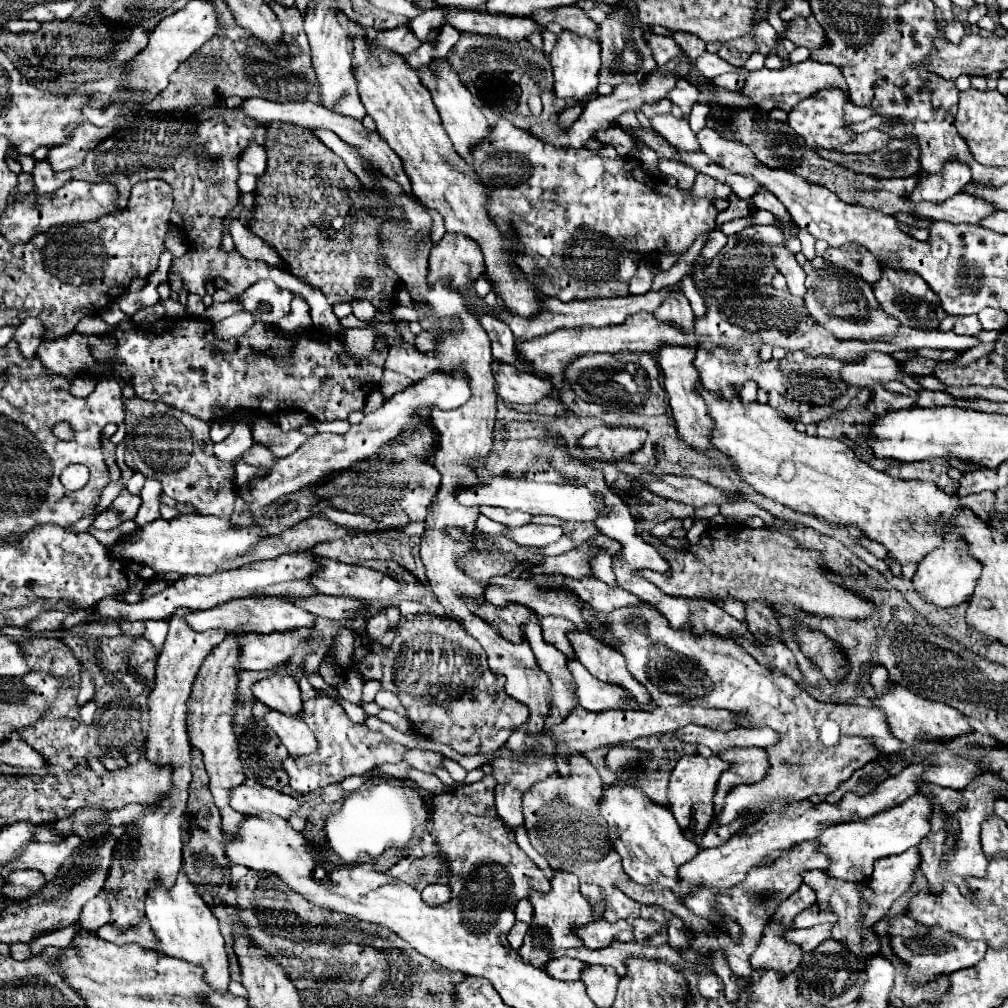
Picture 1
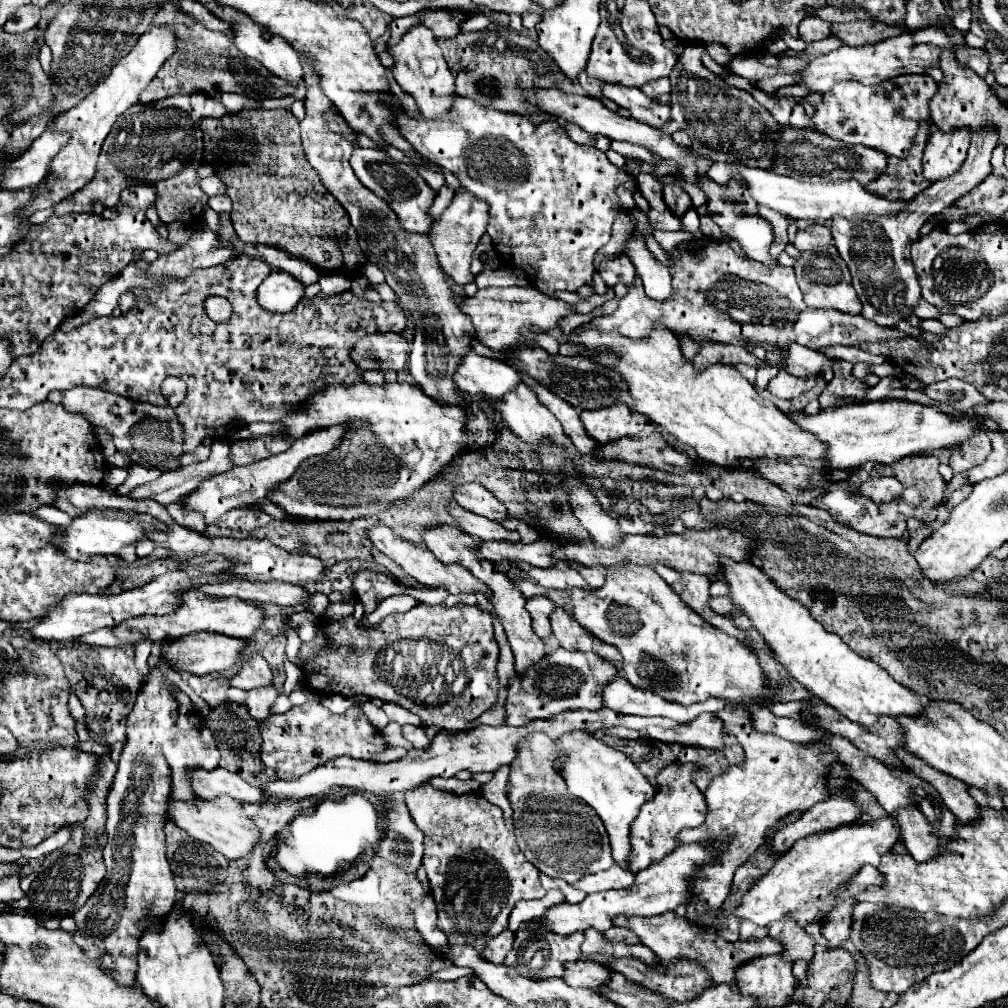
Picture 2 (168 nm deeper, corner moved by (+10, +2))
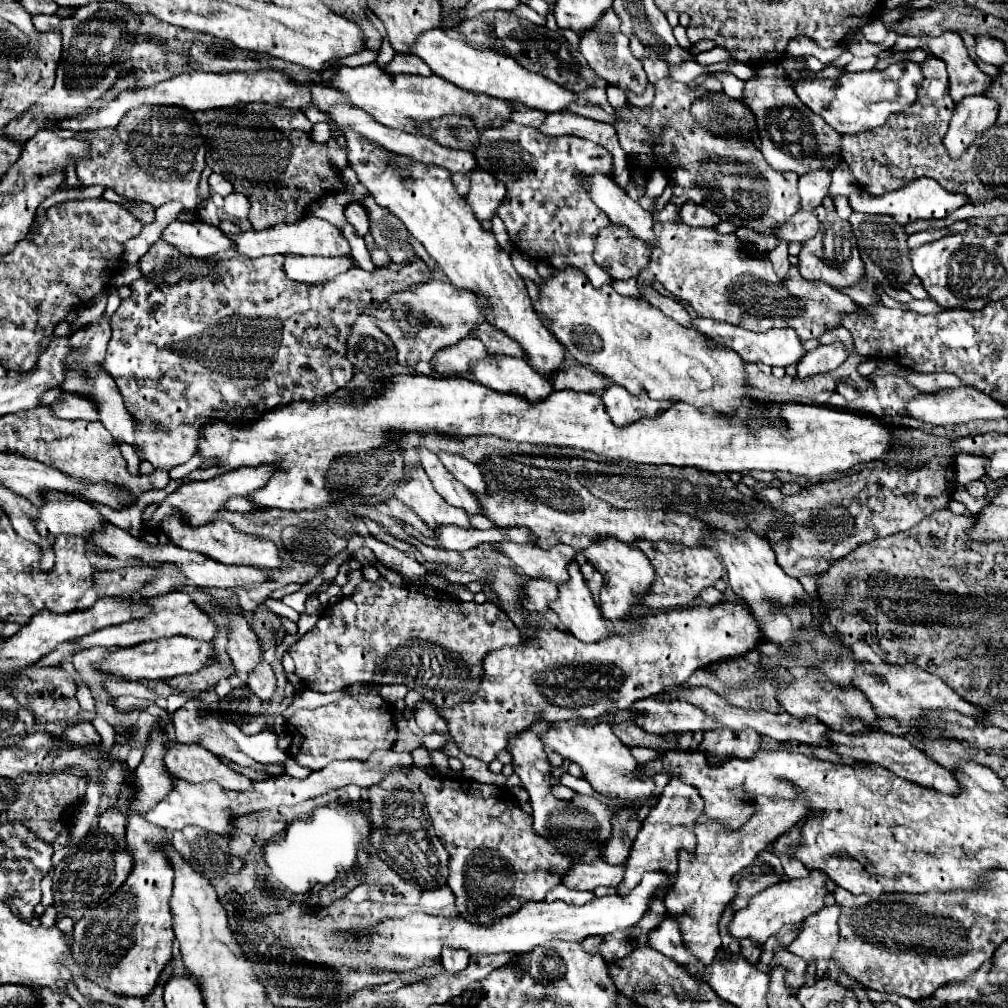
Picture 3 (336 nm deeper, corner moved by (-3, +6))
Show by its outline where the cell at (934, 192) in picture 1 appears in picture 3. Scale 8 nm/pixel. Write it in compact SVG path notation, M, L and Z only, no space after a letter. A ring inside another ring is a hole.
M973 94L955 102L955 110L945 136L945 148L951 158L959 158L967 152L969 144L983 134L997 120L997 100L985 94Z

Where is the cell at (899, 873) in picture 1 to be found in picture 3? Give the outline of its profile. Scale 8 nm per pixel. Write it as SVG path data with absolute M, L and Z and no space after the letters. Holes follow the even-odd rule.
M837 904L825 906L817 914L805 918L805 924L799 926L797 938L787 946L789 952L805 958L805 962L809 964L815 964L817 968L815 978L821 978L825 974L825 970L821 968L829 964L831 952L839 942L837 920L839 920L839 906Z

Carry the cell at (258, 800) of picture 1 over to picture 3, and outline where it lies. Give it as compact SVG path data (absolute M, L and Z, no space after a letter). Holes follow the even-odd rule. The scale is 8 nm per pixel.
M177 740L167 742L165 768L175 778L187 782L217 782L225 790L251 790L253 782L243 774L233 772L227 764L219 762L217 756L201 748L199 744L181 744Z

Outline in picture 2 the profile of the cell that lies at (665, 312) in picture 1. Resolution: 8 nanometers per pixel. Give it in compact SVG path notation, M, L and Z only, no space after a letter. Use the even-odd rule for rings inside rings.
M630 238L626 242L624 252L630 256L630 260L636 266L638 276L642 278L644 290L648 294L650 300L656 302L666 302L672 294L672 278L670 278L670 270L666 266L662 266L646 248L642 238Z

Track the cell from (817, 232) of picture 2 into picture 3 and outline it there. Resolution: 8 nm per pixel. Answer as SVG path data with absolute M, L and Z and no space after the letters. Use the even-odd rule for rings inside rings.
M797 212L791 218L787 218L783 226L777 226L777 230L771 230L771 234L785 242L803 242L815 236L817 226L819 222L811 212Z

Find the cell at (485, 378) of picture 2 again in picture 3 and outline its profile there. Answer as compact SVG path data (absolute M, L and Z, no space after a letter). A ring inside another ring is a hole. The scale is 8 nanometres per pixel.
M467 336L455 346L439 350L431 358L431 364L441 376L469 376L469 364L485 356L487 350L483 348L483 342L473 336Z

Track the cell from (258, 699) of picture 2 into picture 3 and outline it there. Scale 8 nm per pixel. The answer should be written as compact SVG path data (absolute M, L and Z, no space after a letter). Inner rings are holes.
M261 662L261 666L257 666L257 670L249 676L247 684L261 700L269 700L275 692L275 674L271 666L267 662Z

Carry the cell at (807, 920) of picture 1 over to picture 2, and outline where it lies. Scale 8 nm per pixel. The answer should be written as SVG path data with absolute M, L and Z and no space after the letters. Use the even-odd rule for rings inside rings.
M780 918L768 926L768 936L780 940L786 950L782 956L788 962L808 960L814 956L814 938L794 918Z

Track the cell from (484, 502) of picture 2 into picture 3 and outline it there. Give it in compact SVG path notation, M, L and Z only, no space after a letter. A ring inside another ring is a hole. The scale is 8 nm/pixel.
M439 452L437 456L439 456L441 462L445 464L445 468L447 468L463 486L467 486L471 492L479 492L479 494L485 494L485 492L487 492L487 484L485 484L485 480L483 480L483 474L479 472L479 468L477 468L473 462L461 458L461 456L457 456L457 454L449 454L449 452Z

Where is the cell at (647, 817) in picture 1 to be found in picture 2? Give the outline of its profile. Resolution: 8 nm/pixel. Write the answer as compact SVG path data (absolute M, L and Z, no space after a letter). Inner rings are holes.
M586 732L564 734L562 738L556 740L556 744L558 744L558 758L566 756L560 774L568 786L568 792L596 810L608 832L614 862L618 866L628 868L628 858L632 854L630 822L638 816L640 806L654 798L656 788L644 778L644 774L626 754L604 746L602 742L590 738Z

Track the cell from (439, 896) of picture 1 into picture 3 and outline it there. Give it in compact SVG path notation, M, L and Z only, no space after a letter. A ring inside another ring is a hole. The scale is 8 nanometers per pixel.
M445 948L443 950L443 968L447 972L461 972L463 968L467 968L469 964L469 954L465 950L453 950L453 948Z

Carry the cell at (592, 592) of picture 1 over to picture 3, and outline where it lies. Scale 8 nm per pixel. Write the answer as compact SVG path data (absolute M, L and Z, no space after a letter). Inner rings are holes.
M503 540L493 542L493 548L511 558L523 576L541 580L545 578L553 584L563 584L569 578L567 564L577 558L577 552L565 544L543 550L537 544L517 544Z

